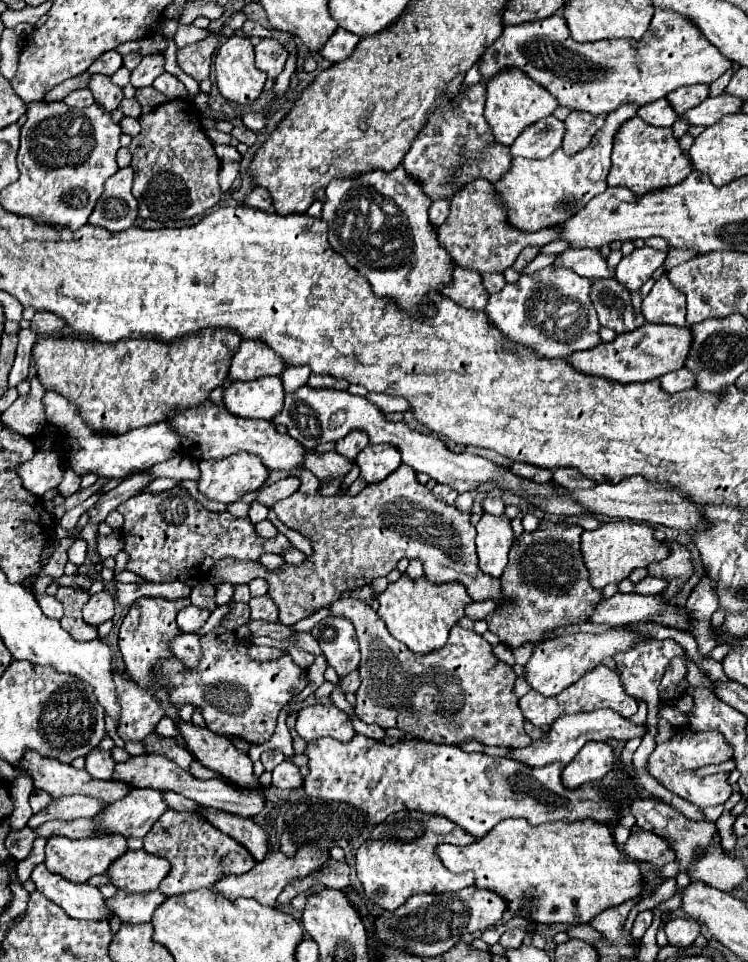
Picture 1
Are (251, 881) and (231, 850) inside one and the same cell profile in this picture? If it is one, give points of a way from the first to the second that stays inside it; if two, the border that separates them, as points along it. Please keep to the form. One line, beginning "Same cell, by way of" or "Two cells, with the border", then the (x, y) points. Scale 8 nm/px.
Two cells, with the border (213, 887), (218, 880), (222, 880), (226, 876), (242, 875), (250, 872), (257, 861)

